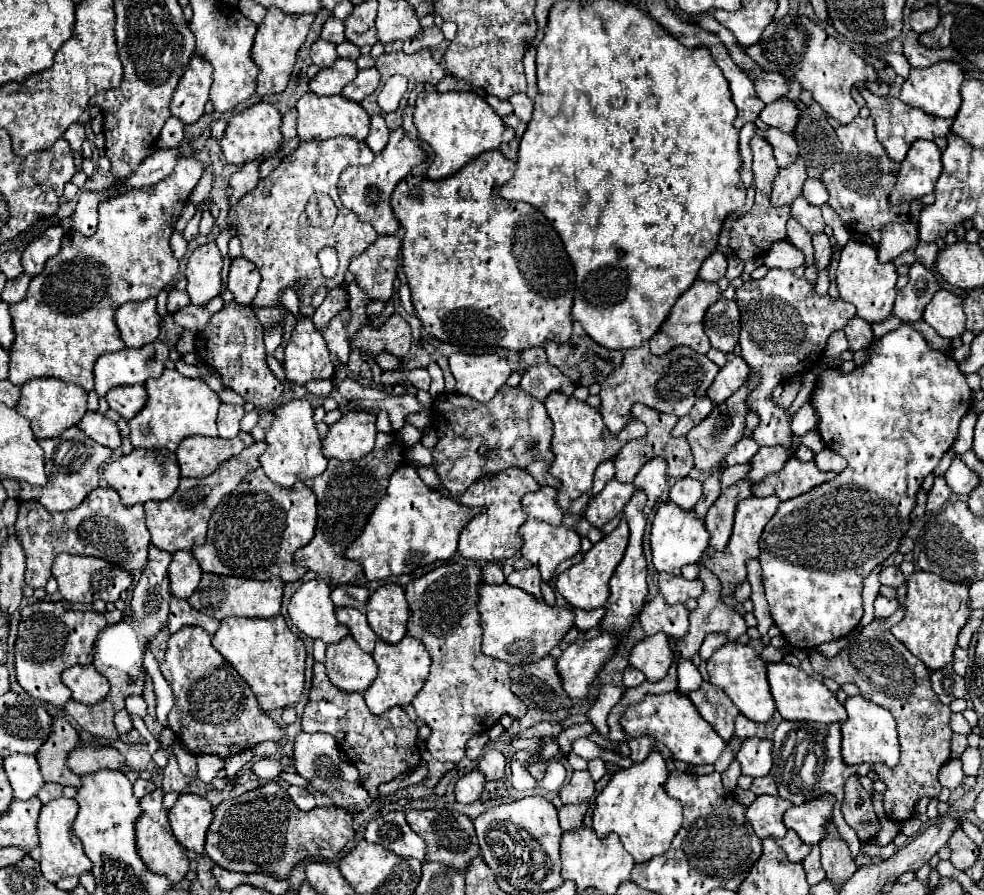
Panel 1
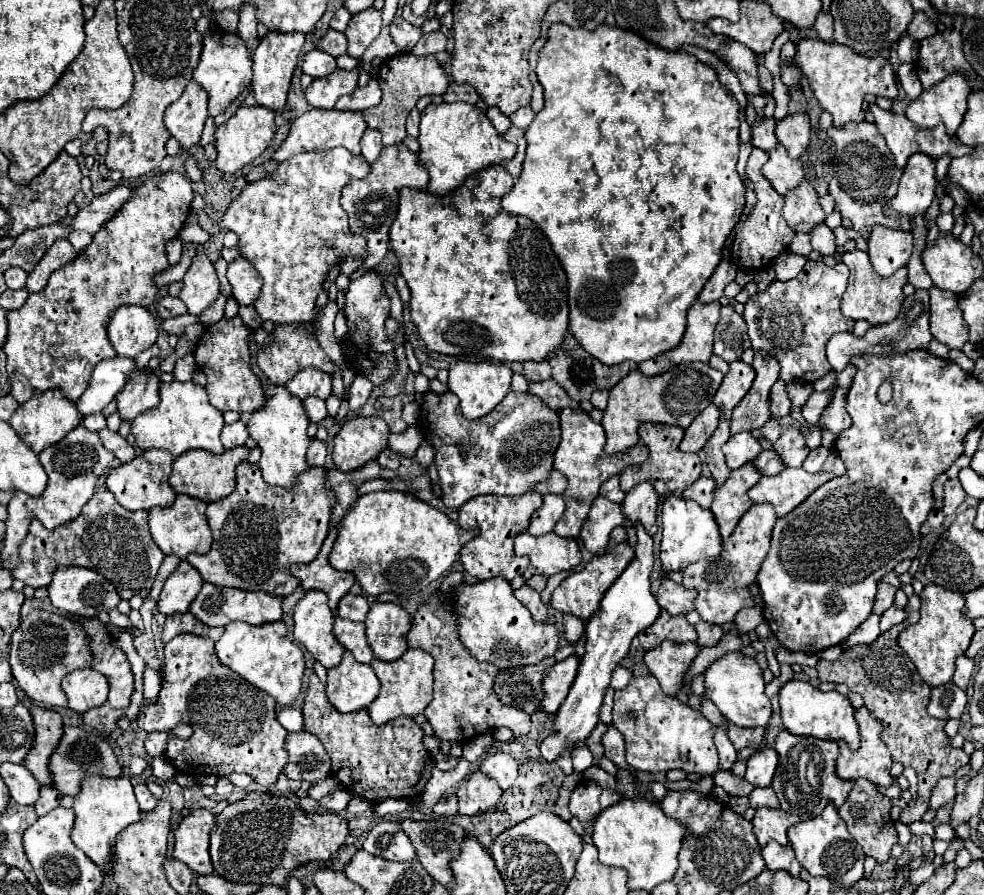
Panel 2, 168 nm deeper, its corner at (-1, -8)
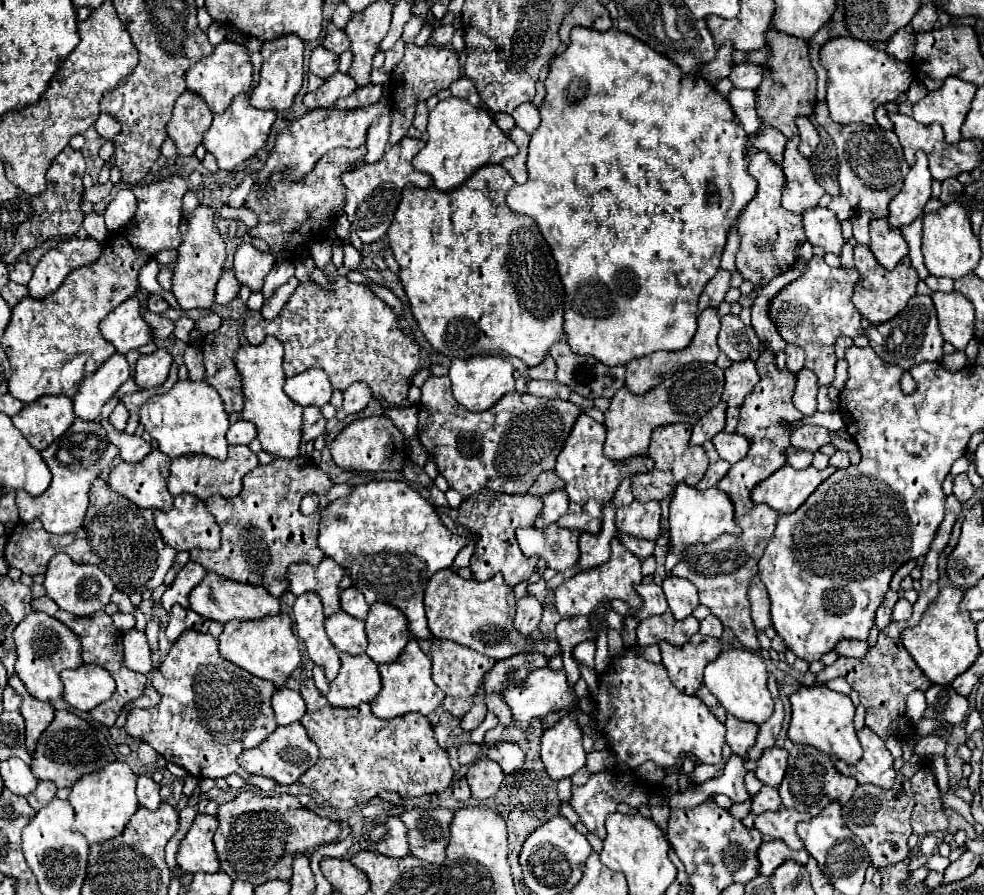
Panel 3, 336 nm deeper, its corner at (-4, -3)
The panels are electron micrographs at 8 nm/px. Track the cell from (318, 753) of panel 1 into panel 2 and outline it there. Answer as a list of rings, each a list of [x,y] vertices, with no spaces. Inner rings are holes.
[[[307,731],[289,733],[285,749],[289,753],[289,761],[283,767],[283,773],[289,779],[317,783],[331,775],[329,755],[315,735],[309,735]]]

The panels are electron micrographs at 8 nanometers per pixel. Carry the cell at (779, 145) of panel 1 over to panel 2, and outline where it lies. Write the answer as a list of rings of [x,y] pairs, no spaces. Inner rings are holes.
[[[763,119],[751,127],[753,133],[753,145],[763,149],[763,151],[773,151],[777,147],[777,137],[775,137],[775,121],[773,119]]]

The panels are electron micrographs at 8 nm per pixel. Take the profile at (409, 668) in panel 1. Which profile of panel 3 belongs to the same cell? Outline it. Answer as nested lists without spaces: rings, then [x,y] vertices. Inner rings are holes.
[[[410,640],[406,644],[406,648],[398,656],[398,660],[394,660],[390,664],[380,664],[378,670],[382,674],[382,690],[370,702],[372,714],[386,720],[386,718],[402,716],[406,712],[420,712],[424,716],[434,712],[442,704],[442,700],[444,700],[444,692],[432,682],[430,666],[432,666],[430,658],[420,650],[416,640]]]

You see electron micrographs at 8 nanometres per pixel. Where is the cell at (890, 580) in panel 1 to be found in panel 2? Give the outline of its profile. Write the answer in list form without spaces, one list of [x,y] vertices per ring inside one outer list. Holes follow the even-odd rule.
[[[879,583],[879,589],[877,589],[877,597],[875,597],[875,607],[873,607],[873,613],[877,613],[877,615],[881,615],[887,607],[891,607],[893,605],[893,597],[895,597],[895,593],[897,593],[899,589],[897,587],[893,587],[893,585],[889,585],[889,583]]]

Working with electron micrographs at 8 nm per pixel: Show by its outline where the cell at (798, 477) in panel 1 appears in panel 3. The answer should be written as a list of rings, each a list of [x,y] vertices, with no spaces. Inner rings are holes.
[[[786,464],[752,490],[752,502],[768,504],[778,514],[796,512],[804,500],[834,472],[834,466],[828,466],[826,470],[816,470],[814,466],[794,470]]]

